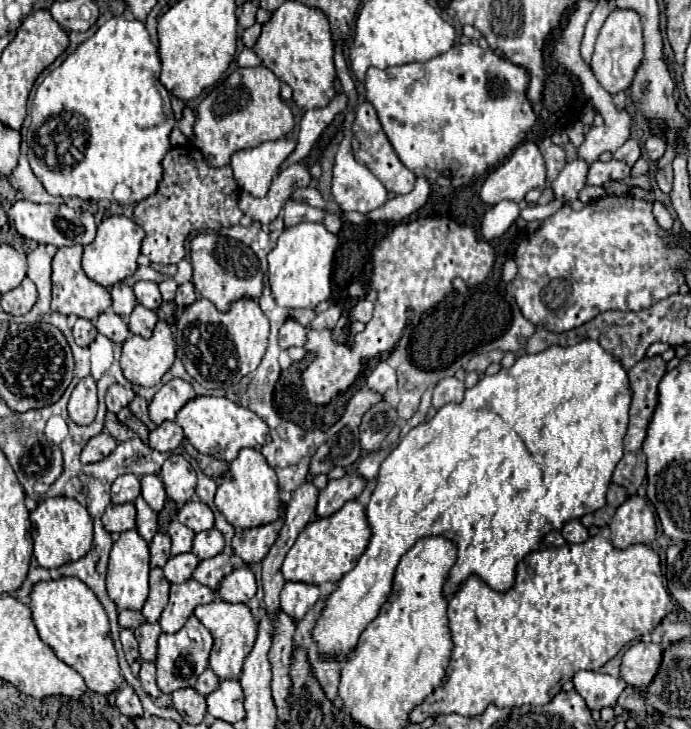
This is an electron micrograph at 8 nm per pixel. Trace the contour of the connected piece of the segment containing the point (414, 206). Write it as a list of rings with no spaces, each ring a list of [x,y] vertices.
[[[424,176],[416,178],[416,186],[410,194],[404,194],[404,196],[396,196],[396,198],[390,198],[388,204],[384,204],[384,208],[378,208],[376,212],[370,212],[370,220],[374,222],[380,222],[380,220],[392,220],[392,222],[400,222],[404,218],[408,218],[410,214],[414,214],[416,210],[420,210],[426,200],[428,200],[428,180]]]

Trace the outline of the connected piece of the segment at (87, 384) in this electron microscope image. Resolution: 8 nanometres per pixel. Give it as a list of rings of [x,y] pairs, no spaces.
[[[92,376],[78,382],[74,388],[70,402],[68,402],[68,414],[76,424],[90,424],[98,410],[98,392],[96,392],[96,380]]]

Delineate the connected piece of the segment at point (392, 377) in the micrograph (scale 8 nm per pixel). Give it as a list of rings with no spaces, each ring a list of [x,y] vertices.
[[[380,362],[366,380],[368,388],[384,394],[388,388],[396,386],[396,370],[388,362]]]

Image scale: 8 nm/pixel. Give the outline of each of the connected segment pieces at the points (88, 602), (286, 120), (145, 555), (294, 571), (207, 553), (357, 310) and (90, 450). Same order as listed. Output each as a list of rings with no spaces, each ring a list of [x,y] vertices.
[[[60,578],[36,584],[30,598],[32,618],[42,642],[84,678],[90,692],[100,696],[116,694],[124,684],[124,676],[110,636],[108,616],[96,594],[78,578]]]
[[[264,66],[256,68],[238,68],[234,70],[222,84],[218,84],[198,106],[196,110],[196,122],[194,122],[194,146],[204,152],[204,158],[212,166],[226,166],[230,162],[230,156],[238,150],[256,148],[258,144],[266,140],[278,140],[286,136],[294,128],[294,116],[288,104],[280,100],[280,80],[268,72]]]
[[[136,530],[122,532],[120,538],[112,546],[108,576],[106,576],[108,596],[118,604],[118,608],[140,610],[144,606],[144,602],[148,598],[148,590],[150,590],[148,572],[150,572],[150,552],[148,552],[146,540]]]
[[[358,500],[344,504],[336,514],[328,518],[314,518],[312,522],[306,524],[296,544],[284,558],[282,564],[284,580],[316,584],[316,586],[324,582],[340,582],[342,576],[356,566],[358,558],[362,556],[362,552],[370,542],[370,536],[372,530],[366,518],[366,508]]]
[[[216,528],[196,534],[194,546],[192,546],[192,554],[196,554],[200,560],[214,558],[222,550],[224,550],[224,536]]]
[[[360,300],[354,308],[352,308],[352,316],[356,318],[356,320],[360,320],[360,322],[370,322],[370,318],[372,318],[372,310],[374,310],[374,304],[370,302],[370,300]]]
[[[100,432],[98,436],[90,438],[88,444],[82,450],[82,464],[92,464],[92,462],[100,462],[102,458],[106,458],[114,448],[118,446],[118,442],[108,434],[108,432]]]

